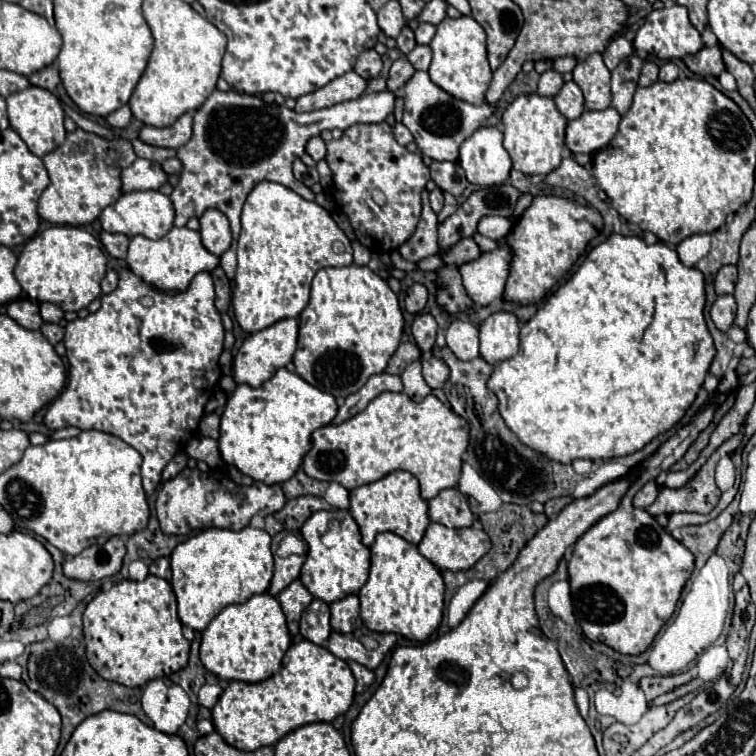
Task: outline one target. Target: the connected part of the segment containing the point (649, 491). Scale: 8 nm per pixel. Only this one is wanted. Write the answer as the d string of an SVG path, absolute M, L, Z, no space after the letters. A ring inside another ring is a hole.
M651 479L651 481L647 481L647 483L637 491L637 495L635 495L635 499L633 499L633 505L645 509L645 507L649 507L649 505L657 499L657 495L659 495L659 487L657 487L657 483Z

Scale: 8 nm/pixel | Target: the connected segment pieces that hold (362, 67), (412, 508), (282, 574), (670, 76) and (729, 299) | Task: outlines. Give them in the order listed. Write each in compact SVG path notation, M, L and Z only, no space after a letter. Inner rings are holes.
M367 49L359 55L357 63L355 63L355 73L359 73L363 79L373 79L379 75L383 63L381 63L381 57L377 55L375 49Z
M393 471L373 483L355 487L351 491L351 507L349 507L353 519L357 521L363 545L371 545L375 541L377 533L391 531L399 537L405 537L409 543L419 543L425 535L425 529L429 525L429 507L427 501L419 495L419 481L409 471Z
M275 555L275 573L273 573L273 579L271 579L269 593L277 595L291 581L295 581L301 573L303 563L305 563L303 555L289 555L289 557L277 557Z
M665 61L661 67L659 67L659 79L661 81L675 81L679 75L679 67L673 63L673 61Z
M721 295L715 299L709 315L719 331L725 333L729 329L729 325L735 321L735 309L737 309L737 305L735 305L733 295Z

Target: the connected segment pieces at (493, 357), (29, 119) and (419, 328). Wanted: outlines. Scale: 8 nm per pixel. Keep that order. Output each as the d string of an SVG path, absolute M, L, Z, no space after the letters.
M497 311L479 325L481 357L495 365L509 359L519 349L519 319L515 313Z
M29 85L23 91L15 91L13 95L7 97L7 111L9 111L11 127L27 143L27 147L33 155L43 157L65 141L65 135L67 135L67 131L63 127L65 113L63 113L61 101L51 91L45 91L41 87L33 87L33 85Z
M421 313L417 315L417 319L413 321L413 337L415 337L415 343L419 347L421 353L431 353L435 349L435 337L437 337L437 323L431 315L427 313Z

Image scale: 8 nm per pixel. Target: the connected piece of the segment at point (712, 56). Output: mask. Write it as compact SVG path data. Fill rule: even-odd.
M717 45L715 47L703 47L699 53L687 55L683 61L689 67L689 71L693 71L701 77L707 77L707 75L717 77L725 69L723 59L721 59L721 49Z

